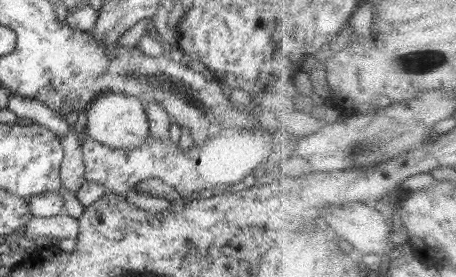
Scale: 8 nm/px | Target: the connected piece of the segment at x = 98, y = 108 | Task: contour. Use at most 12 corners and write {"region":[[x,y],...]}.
{"region":[[107,93],[87,108],[88,138],[135,149],[149,138],[144,103]]}

